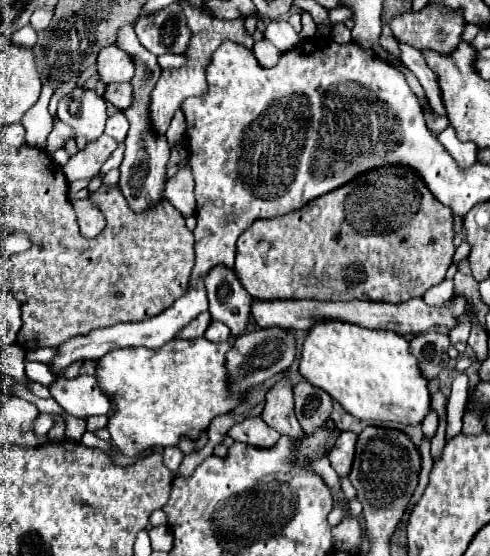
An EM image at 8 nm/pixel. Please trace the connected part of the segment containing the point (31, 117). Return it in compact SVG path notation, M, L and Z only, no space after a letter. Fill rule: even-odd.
M45 84L41 88L41 96L39 100L33 104L33 108L23 116L21 124L25 126L25 140L29 146L33 148L45 148L45 140L47 140L47 134L51 132L51 126L53 126L53 118L47 110L47 104L53 96L53 88L49 84Z

